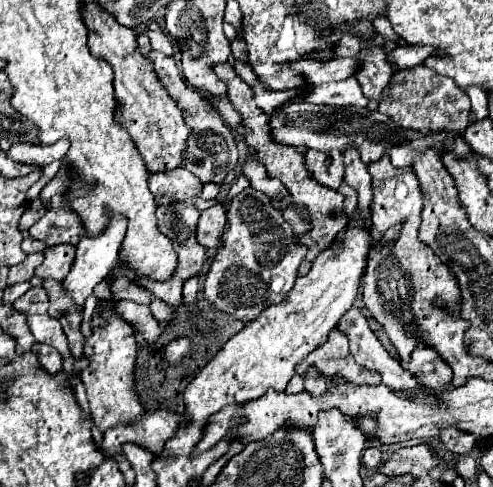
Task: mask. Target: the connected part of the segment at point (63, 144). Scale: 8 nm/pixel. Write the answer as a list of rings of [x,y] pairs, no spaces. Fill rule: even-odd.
[[[59,139],[55,145],[27,145],[27,143],[13,143],[11,149],[7,151],[9,157],[13,161],[19,163],[31,163],[31,165],[39,165],[45,167],[53,161],[59,161],[67,155],[69,149],[69,141],[67,139]]]

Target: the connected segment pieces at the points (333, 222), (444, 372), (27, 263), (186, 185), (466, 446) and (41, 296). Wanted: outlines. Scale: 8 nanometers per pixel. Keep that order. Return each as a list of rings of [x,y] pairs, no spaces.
[[[221,63],[221,65],[215,65],[215,73],[217,77],[227,85],[227,99],[233,103],[233,107],[239,111],[241,115],[241,121],[245,127],[251,129],[251,135],[245,137],[245,143],[247,143],[247,149],[249,153],[255,155],[255,159],[259,159],[265,169],[267,169],[267,175],[269,177],[277,177],[281,179],[281,183],[285,185],[285,189],[289,191],[291,195],[291,201],[295,207],[299,209],[305,209],[309,213],[309,223],[311,223],[311,229],[299,237],[299,245],[307,245],[307,255],[303,257],[301,265],[299,265],[299,271],[297,275],[305,275],[311,267],[311,261],[315,259],[315,253],[327,249],[333,239],[337,237],[339,231],[343,231],[347,225],[349,225],[349,219],[347,215],[343,213],[343,195],[339,191],[333,191],[333,189],[327,189],[325,185],[317,183],[311,175],[309,175],[309,169],[305,167],[305,153],[297,151],[297,149],[291,149],[291,145],[279,145],[273,137],[271,137],[271,125],[269,125],[269,115],[265,115],[255,99],[253,99],[253,89],[235,73],[235,69],[229,65],[229,63]]]
[[[419,343],[411,353],[411,361],[401,363],[401,365],[419,383],[425,383],[429,389],[447,385],[453,379],[453,369],[441,359],[441,355],[433,347],[425,345],[425,343]]]
[[[45,251],[27,255],[27,259],[23,263],[11,267],[9,277],[7,277],[7,283],[13,285],[13,283],[19,283],[19,281],[29,281],[33,277],[33,273],[35,273],[35,267],[43,263],[43,257],[45,257]]]
[[[173,169],[167,173],[149,173],[149,189],[153,195],[175,197],[179,203],[193,203],[199,197],[201,187],[189,173],[181,173],[181,169]]]
[[[445,429],[439,439],[453,455],[467,455],[475,445],[475,437],[471,437],[471,433],[459,433],[459,429]]]
[[[33,287],[29,289],[25,295],[21,295],[15,303],[15,309],[25,313],[25,315],[33,315],[33,313],[47,313],[49,307],[49,297],[45,293],[43,287]]]

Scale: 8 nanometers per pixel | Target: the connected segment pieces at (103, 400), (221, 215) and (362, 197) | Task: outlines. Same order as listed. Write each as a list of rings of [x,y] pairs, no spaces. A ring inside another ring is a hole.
[[[101,311],[99,315],[105,319],[103,327],[93,327],[91,337],[85,341],[83,357],[89,361],[87,369],[81,371],[81,381],[87,389],[89,407],[93,413],[95,425],[105,431],[115,423],[131,423],[141,417],[141,401],[133,393],[133,367],[135,367],[135,329],[123,321],[113,311]]]
[[[221,203],[201,211],[201,219],[197,225],[197,241],[207,249],[217,249],[221,245],[225,223],[227,223],[227,217]]]
[[[347,145],[343,151],[345,157],[345,183],[351,185],[359,193],[359,211],[363,215],[363,221],[369,223],[369,203],[371,203],[371,175],[367,171],[367,165],[359,157],[359,149],[355,145]]]

